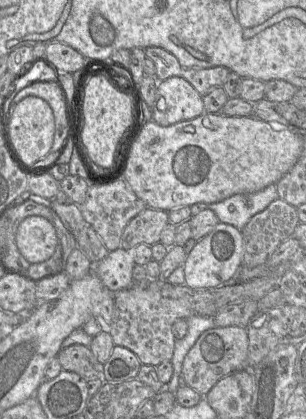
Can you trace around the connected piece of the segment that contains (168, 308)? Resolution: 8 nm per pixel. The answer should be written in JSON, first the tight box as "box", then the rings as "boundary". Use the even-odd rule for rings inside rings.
{"box":[110,283,197,366],"boundary":[[[135,283],[127,289],[114,293],[114,315],[110,324],[114,344],[130,349],[143,365],[158,366],[164,361],[170,361],[176,341],[173,324],[178,319],[197,315],[193,309],[184,301],[164,297],[158,291],[139,287]]]}

